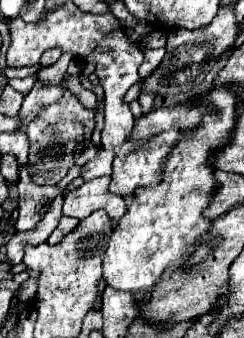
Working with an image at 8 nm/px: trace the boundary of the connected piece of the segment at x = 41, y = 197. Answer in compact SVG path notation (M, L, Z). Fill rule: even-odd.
M28 164L20 166L20 182L18 182L18 210L20 218L16 220L16 230L32 230L40 220L40 214L48 208L48 202L56 196L63 196L65 189L55 186L39 186L32 182Z

